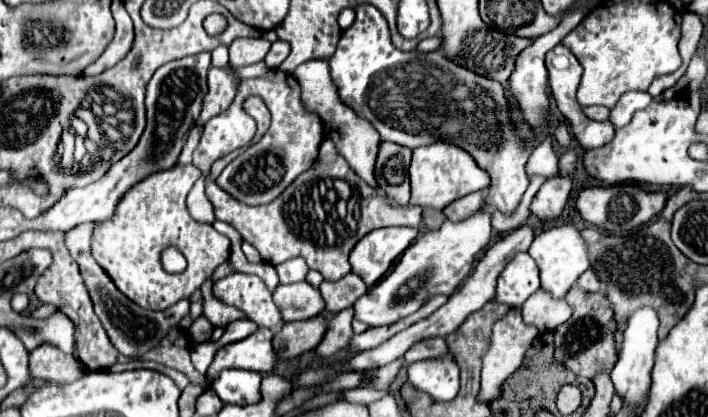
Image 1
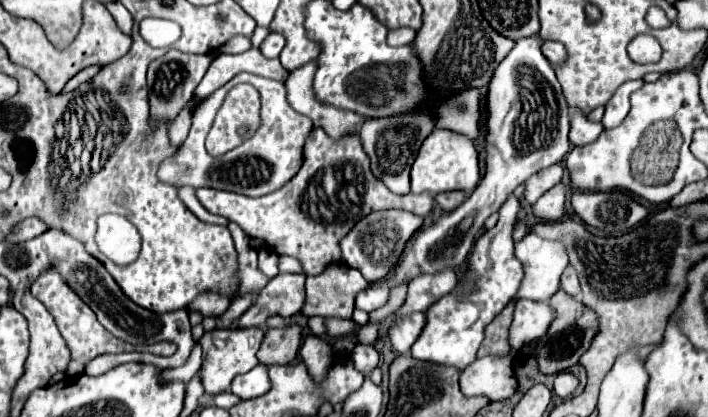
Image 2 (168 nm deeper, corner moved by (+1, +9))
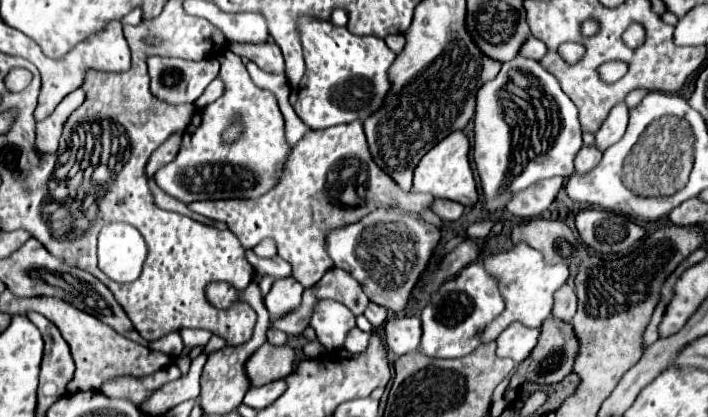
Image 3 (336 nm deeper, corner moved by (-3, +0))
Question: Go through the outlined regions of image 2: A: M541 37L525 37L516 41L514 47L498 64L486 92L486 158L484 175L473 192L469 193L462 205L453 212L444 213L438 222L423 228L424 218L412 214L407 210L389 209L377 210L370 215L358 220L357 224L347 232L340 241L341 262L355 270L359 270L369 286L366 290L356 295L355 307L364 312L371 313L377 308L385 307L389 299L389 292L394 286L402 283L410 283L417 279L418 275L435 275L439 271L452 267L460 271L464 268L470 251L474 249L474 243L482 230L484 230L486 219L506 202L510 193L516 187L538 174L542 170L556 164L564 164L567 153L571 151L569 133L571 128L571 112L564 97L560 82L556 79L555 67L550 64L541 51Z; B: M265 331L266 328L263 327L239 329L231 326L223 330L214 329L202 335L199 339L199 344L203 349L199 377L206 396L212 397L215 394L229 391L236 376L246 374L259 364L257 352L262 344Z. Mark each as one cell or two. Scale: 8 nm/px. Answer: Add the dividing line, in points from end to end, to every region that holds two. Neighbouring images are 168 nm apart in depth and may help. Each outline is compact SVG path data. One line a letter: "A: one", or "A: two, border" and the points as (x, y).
A: two, border (421, 226), (406, 243), (398, 262), (391, 272), (380, 280), (369, 284)
B: one

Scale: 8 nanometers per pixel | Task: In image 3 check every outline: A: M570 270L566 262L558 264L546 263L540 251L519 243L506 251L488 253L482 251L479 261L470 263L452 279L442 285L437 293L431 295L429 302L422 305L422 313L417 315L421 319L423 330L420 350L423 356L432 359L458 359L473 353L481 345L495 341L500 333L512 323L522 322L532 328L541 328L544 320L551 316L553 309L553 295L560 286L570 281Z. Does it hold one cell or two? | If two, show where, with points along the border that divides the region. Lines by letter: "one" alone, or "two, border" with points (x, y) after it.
A: two, border (479, 260), (498, 279), (498, 287), (504, 301), (503, 310), (481, 334), (483, 343)

